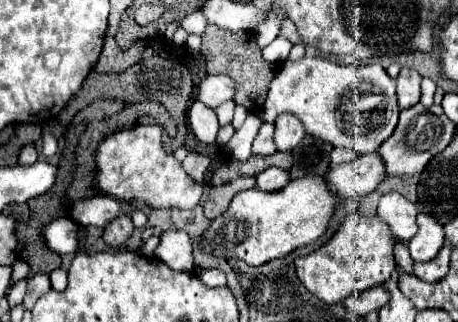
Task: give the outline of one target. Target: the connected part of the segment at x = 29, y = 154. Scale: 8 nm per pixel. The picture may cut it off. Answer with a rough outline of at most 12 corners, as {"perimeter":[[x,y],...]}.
{"perimeter":[[32,143],[20,149],[20,165],[32,165],[38,153]]}

